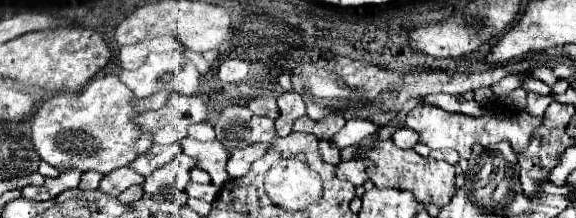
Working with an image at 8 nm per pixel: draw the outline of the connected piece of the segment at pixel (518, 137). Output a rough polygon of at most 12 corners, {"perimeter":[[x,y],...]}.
{"perimeter":[[417,105],[405,127],[429,149],[527,149],[541,117],[511,107],[471,117]]}

